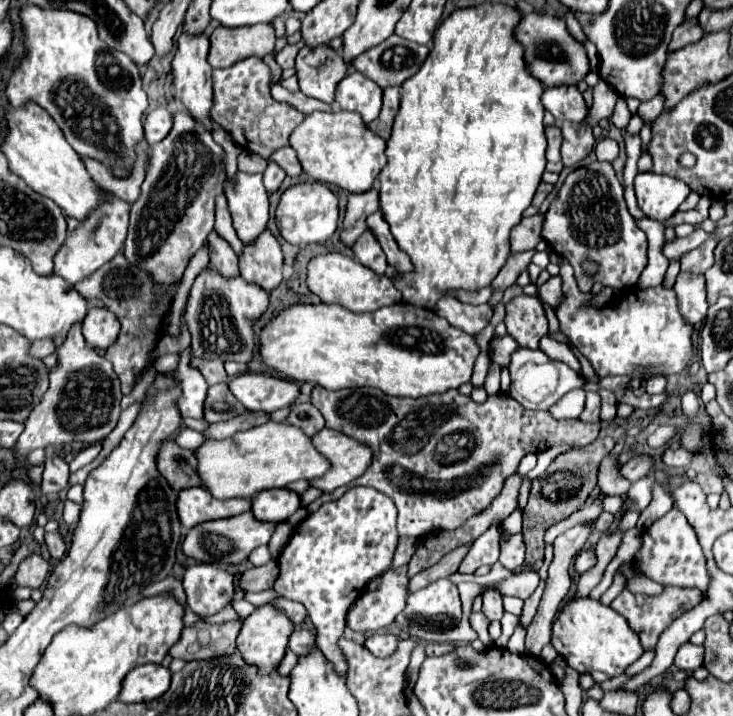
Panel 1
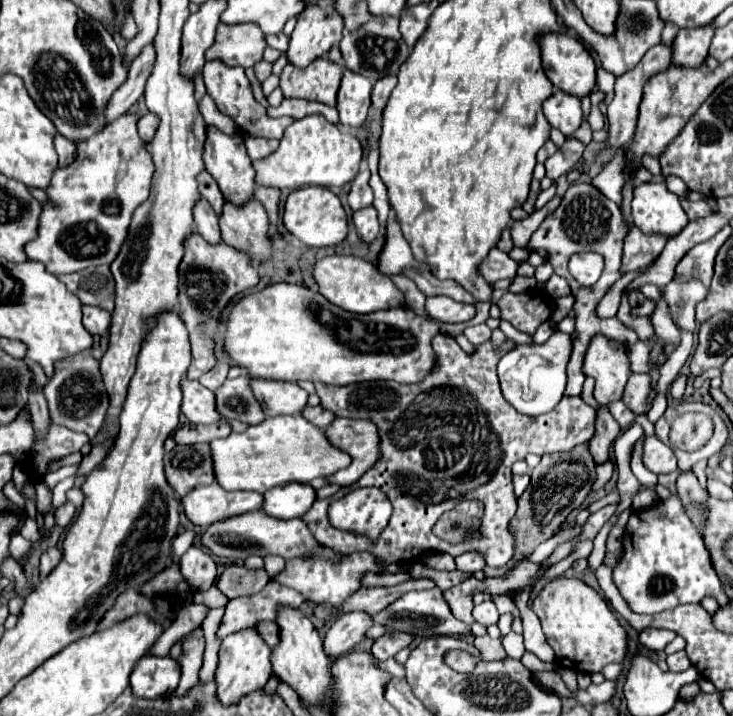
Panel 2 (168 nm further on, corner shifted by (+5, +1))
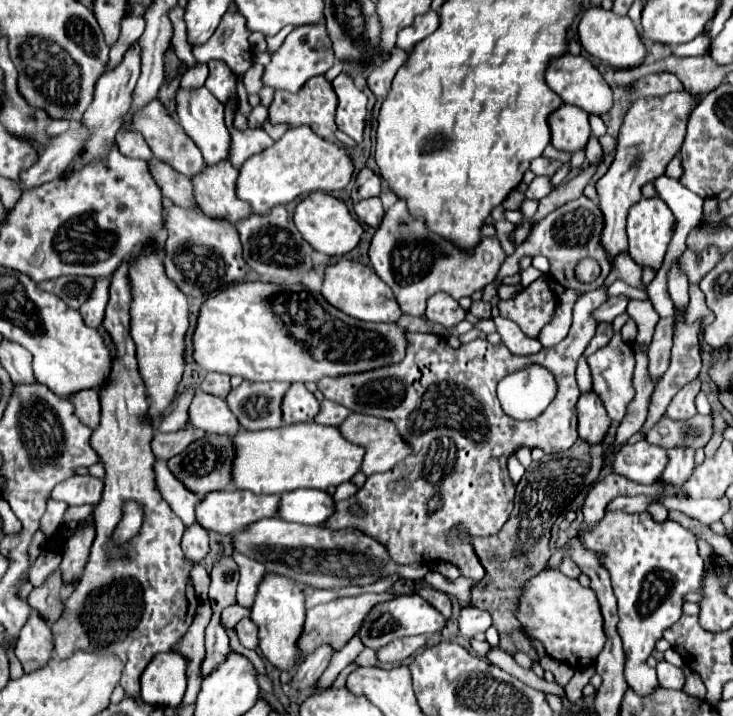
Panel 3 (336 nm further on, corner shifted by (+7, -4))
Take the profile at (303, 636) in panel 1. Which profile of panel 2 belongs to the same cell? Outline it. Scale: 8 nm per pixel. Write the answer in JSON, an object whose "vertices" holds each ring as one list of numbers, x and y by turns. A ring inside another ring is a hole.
{"vertices":[[260,621,260,623,256,623,256,627,258,627,262,639,274,649,278,645,278,625,274,621]]}

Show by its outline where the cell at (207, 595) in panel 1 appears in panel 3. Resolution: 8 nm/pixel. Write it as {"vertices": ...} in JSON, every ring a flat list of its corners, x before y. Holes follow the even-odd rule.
{"vertices":[[194,522,192,526,186,526,182,536,182,550,186,558,198,564,208,554,208,530,204,530,198,522]]}

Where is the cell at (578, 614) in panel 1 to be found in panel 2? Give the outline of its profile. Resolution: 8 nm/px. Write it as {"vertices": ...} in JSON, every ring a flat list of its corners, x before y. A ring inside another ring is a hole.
{"vertices":[[558,577,544,585,534,597,534,613,542,621,548,645,556,653,556,663,580,673,598,673,610,663,622,663,628,655,628,635,600,593,580,579]]}

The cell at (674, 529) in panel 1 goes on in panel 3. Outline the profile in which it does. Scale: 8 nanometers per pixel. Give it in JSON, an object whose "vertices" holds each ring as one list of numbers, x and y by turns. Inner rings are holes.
{"vertices":[[606,510,604,518,596,526,578,528,578,540,584,544,586,550,592,550,598,554,600,564,612,576,612,588,614,588,614,596,618,598,618,616,620,616,618,634,622,638,626,656,624,667,626,682,640,696,650,696,652,690,658,686,658,678,656,678,656,670,648,668,644,660,652,654,664,630,668,630,682,616,684,594,698,592,702,584,704,560,700,558,700,552,696,548,696,538,692,532,688,532,674,520,666,520,664,524,658,524,652,520,650,514,626,514,620,510]]}

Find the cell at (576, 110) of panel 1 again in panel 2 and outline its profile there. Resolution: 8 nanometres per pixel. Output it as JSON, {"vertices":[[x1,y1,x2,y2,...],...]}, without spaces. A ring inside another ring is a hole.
{"vertices":[[554,89,554,93,544,101,542,109,544,109,548,123,560,129,564,135,572,135,582,123,580,99,570,93,562,93]]}

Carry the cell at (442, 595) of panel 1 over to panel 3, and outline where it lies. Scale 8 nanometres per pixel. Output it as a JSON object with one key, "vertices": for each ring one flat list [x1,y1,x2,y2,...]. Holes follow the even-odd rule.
{"vertices":[[400,594,388,602,376,604,370,612,368,618,364,618,358,636,366,648,378,650,380,646,386,646,388,642,402,638,402,636,418,636,418,634,434,634,442,630,446,624,446,618,428,602,424,602,418,594]]}

